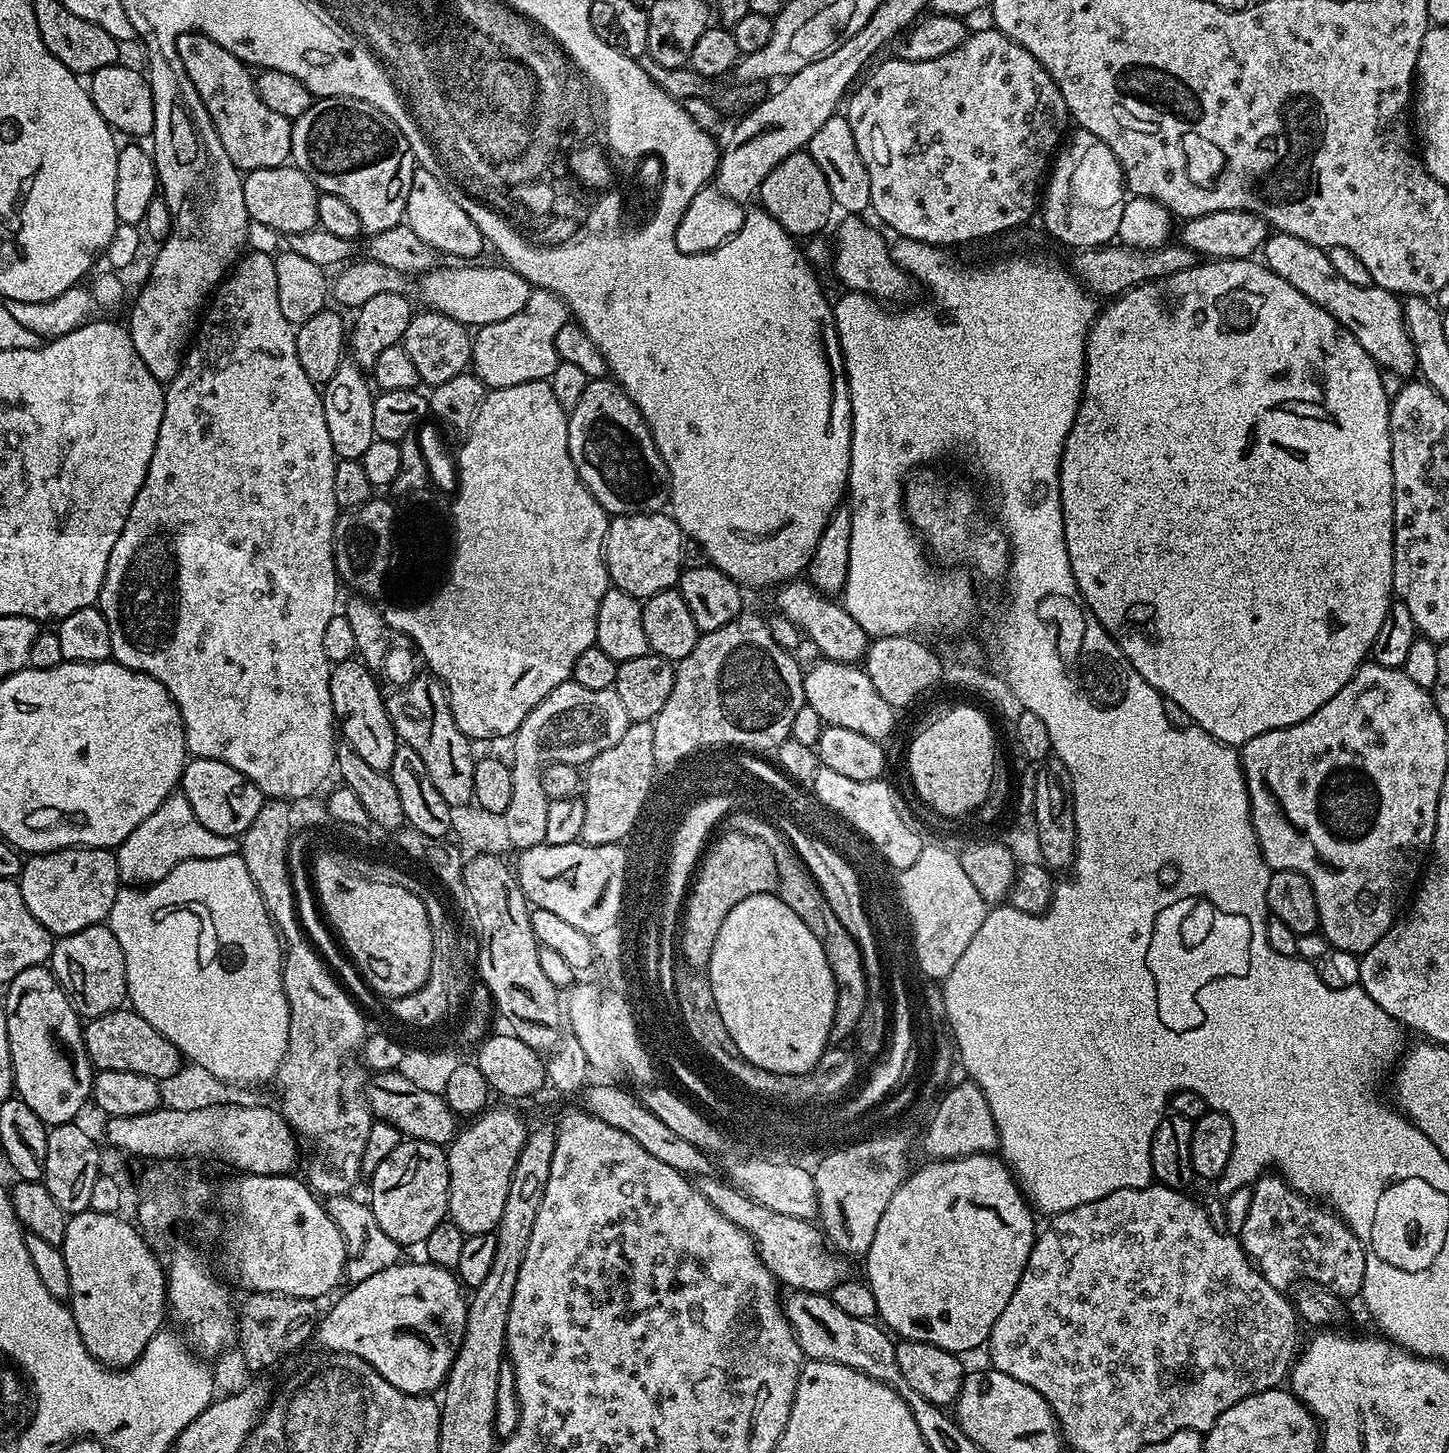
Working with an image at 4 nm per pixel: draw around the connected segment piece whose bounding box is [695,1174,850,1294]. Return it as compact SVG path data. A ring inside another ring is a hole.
M712 1174L701 1175L695 1181L696 1189L709 1200L714 1210L730 1218L734 1226L741 1228L755 1242L762 1262L781 1285L789 1284L789 1289L802 1292L828 1294L834 1286L838 1286L838 1282L849 1279L849 1261L829 1245L829 1249L824 1245L825 1233L812 1220L790 1218L790 1214L778 1214L778 1210L755 1204L749 1196L733 1188L731 1183L723 1179L715 1180L714 1177Z

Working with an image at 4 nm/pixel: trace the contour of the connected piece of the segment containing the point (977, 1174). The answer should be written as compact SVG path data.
M979 1152L973 1156L960 1156L956 1160L932 1160L925 1168L920 1168L915 1172L916 1169L901 1184L900 1189L894 1194L894 1198L890 1198L890 1206L886 1206L886 1210L882 1214L882 1222L878 1222L874 1242L866 1254L866 1261L868 1260L866 1283L870 1286L870 1290L874 1290L877 1317L900 1340L926 1342L930 1346L938 1346L942 1350L957 1354L972 1352L975 1348L983 1349L987 1345L988 1335L994 1330L994 1322L998 1322L998 1314L1002 1314L1002 1310L1006 1310L1006 1302L1010 1302L1010 1298L1014 1298L1014 1290L1022 1278L1024 1267L1032 1253L1032 1247L1036 1245L1038 1227L1036 1228L1036 1220L1032 1217L1033 1209L1012 1169L996 1154Z

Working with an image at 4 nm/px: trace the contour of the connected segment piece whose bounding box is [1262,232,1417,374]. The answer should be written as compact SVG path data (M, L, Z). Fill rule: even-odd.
M1285 232L1269 235L1268 239L1264 241L1262 249L1262 260L1266 267L1274 274L1278 274L1278 278L1286 278L1286 282L1290 282L1290 286L1294 286L1294 290L1298 290L1298 294L1306 294L1306 298L1310 298L1310 302L1314 302L1319 308L1326 310L1343 328L1350 330L1350 334L1354 334L1354 338L1358 338L1362 350L1366 350L1366 354L1370 354L1372 361L1380 365L1381 369L1401 374L1415 373L1417 371L1416 347L1412 341L1413 333L1404 325L1404 306L1401 297L1397 293L1387 292L1386 289L1375 287L1368 282L1355 284L1354 281L1347 280L1328 261L1328 256L1329 253L1325 249L1314 246L1310 242L1302 242L1302 238L1294 238Z

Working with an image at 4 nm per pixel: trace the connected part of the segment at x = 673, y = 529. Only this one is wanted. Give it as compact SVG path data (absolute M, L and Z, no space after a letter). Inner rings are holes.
M664 512L612 516L604 539L604 561L608 567L608 579L615 587L637 598L647 598L668 588L676 588L686 564L684 544L686 545L684 533L671 515Z

